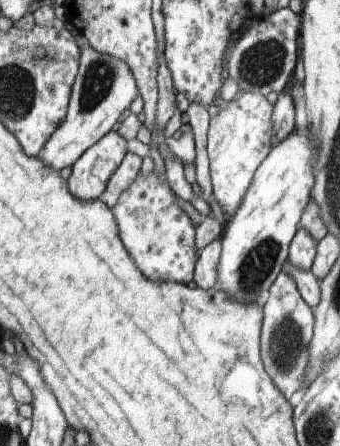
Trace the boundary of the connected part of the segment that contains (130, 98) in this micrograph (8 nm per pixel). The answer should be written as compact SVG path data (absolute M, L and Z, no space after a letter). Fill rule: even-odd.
M80 33L74 37L79 45L80 65L72 86L67 114L61 126L53 132L53 136L38 154L45 164L59 171L66 166L73 166L88 148L115 129L123 117L123 112L140 96L128 64L119 58L93 50Z

